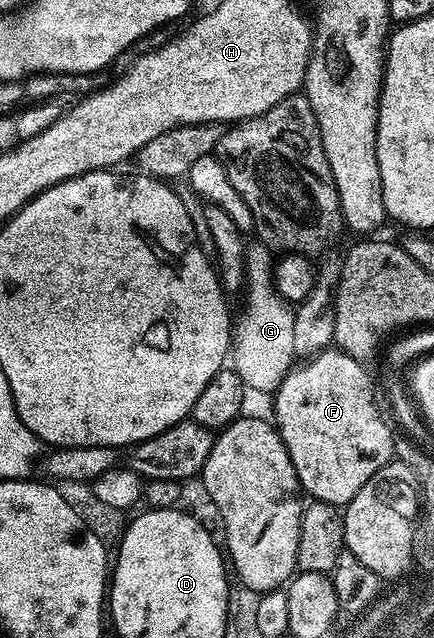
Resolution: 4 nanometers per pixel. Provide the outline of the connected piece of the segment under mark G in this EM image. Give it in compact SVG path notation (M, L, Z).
M254 243L254 246L251 244L247 248L245 291L244 309L240 315L238 313L233 326L230 365L242 379L245 388L270 395L280 387L296 359L294 355L294 319L293 308L287 300L282 298L275 287L273 254L261 243Z

